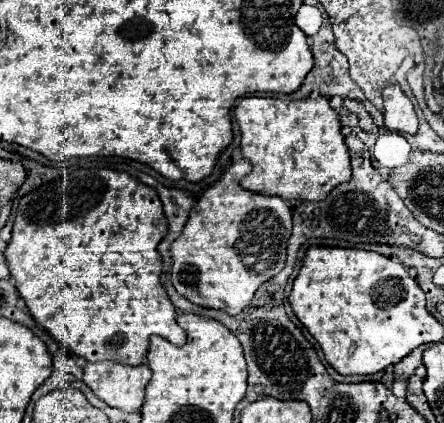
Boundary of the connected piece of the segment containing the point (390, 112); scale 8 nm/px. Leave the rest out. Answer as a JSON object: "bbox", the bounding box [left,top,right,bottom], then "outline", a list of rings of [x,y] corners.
{"bbox":[382,84,418,134],"outline":[[[388,84],[382,92],[384,98],[384,126],[398,134],[416,134],[418,120],[412,102],[398,84]]]}

